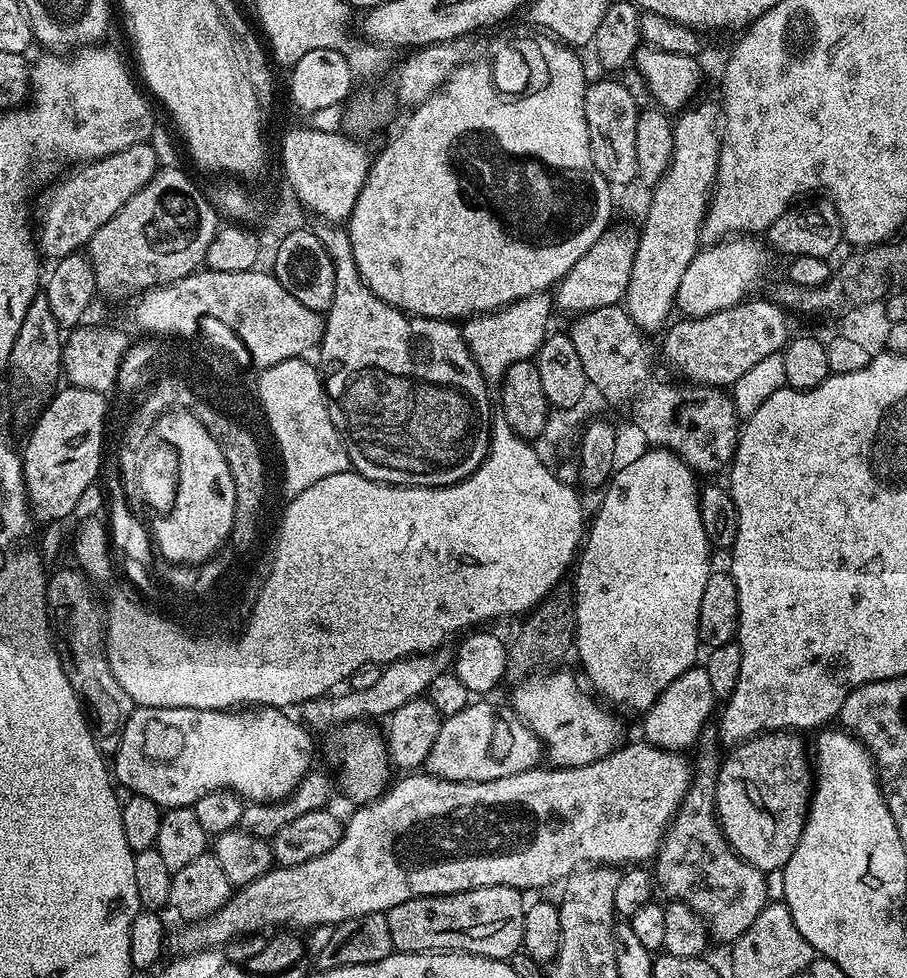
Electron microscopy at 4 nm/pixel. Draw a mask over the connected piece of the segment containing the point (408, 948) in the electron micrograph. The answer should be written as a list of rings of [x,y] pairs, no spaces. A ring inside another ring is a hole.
[[[495,884],[494,886],[486,886],[485,888],[475,888],[474,890],[466,890],[465,892],[455,892],[454,894],[446,894],[445,896],[423,896],[422,898],[414,898],[402,902],[398,906],[394,906],[386,914],[390,922],[390,936],[394,938],[394,949],[397,953],[419,952],[427,954],[430,952],[469,952],[472,956],[485,956],[491,960],[508,960],[512,958],[515,952],[519,953],[522,948],[522,926],[524,925],[524,910],[526,900],[523,900],[521,889],[511,888],[505,884]]]

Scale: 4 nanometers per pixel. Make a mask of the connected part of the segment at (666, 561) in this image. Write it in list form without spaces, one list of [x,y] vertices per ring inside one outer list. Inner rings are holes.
[[[652,446],[647,450],[609,479],[603,489],[604,501],[596,517],[591,517],[574,568],[575,655],[580,655],[589,682],[613,709],[622,707],[638,714],[644,714],[675,679],[697,663],[696,648],[701,647],[698,606],[702,606],[706,578],[714,571],[714,552],[700,517],[701,485],[696,484],[697,473],[666,448]]]

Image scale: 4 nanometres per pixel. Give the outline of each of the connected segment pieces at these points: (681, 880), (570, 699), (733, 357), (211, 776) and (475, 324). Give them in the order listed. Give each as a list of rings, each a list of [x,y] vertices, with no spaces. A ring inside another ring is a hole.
[[[705,727],[698,744],[701,748],[696,760],[694,756],[692,782],[654,857],[654,880],[664,887],[665,897],[682,901],[704,919],[713,941],[721,940],[728,946],[750,930],[754,918],[770,903],[769,877],[741,858],[720,829],[716,817],[716,779],[722,763],[721,757],[716,757],[716,747],[722,744],[719,727]]]
[[[540,670],[525,676],[513,687],[516,689],[512,692],[511,708],[539,738],[541,745],[546,749],[547,759],[549,756],[552,759],[549,761],[555,767],[586,766],[590,762],[606,758],[621,747],[625,739],[624,728],[616,717],[619,715],[607,707],[600,708],[599,699],[591,700],[580,689],[574,673],[556,671],[560,670]]]
[[[749,298],[709,316],[680,318],[672,329],[669,327],[663,333],[662,356],[668,359],[670,367],[684,375],[681,377],[685,381],[727,389],[736,384],[746,370],[762,362],[762,358],[770,358],[770,354],[783,349],[790,339],[788,319],[789,313],[768,298]]]
[[[137,707],[126,722],[126,730],[122,734],[122,742],[114,757],[114,780],[121,789],[129,788],[129,793],[150,798],[161,809],[186,808],[194,806],[198,798],[206,798],[206,794],[228,789],[254,804],[273,804],[285,800],[302,782],[302,778],[313,767],[312,739],[313,733],[299,719],[291,720],[287,711],[279,708],[257,707],[255,710],[221,710],[218,708],[142,708]]]
[[[547,293],[520,299],[496,312],[469,317],[461,332],[471,356],[480,372],[490,384],[503,381],[506,370],[515,362],[533,359],[550,332],[550,314],[554,312],[554,300]]]

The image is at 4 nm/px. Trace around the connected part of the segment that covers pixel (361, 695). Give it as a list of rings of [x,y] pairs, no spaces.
[[[432,654],[404,656],[401,660],[387,665],[376,685],[370,686],[370,690],[345,690],[346,692],[341,696],[325,694],[313,700],[307,700],[302,705],[303,723],[313,733],[319,734],[319,732],[327,733],[329,730],[335,730],[341,724],[350,724],[353,720],[376,718],[372,716],[387,718],[398,710],[398,706],[406,706],[406,702],[419,700],[427,693],[430,682],[434,682],[434,678],[438,678],[438,674],[442,671],[441,665],[436,665],[436,658]]]

